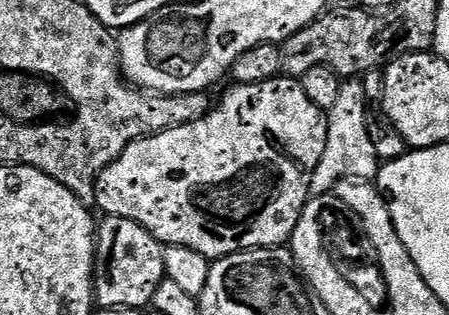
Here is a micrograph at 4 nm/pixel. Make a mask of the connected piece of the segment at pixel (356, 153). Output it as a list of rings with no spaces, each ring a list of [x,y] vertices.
[[[352,77],[342,82],[342,90],[334,109],[326,112],[328,116],[328,136],[326,153],[318,161],[318,169],[312,174],[311,194],[324,197],[324,194],[335,192],[336,186],[344,179],[372,181],[378,175],[378,160],[374,153],[374,141],[370,141],[369,104],[366,102],[366,89],[359,78]]]

